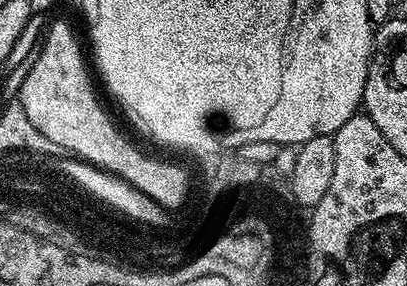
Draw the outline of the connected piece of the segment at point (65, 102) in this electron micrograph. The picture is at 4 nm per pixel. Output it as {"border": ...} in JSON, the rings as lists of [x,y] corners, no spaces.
{"border":[[[56,23],[49,29],[48,36],[45,37],[44,44],[41,45],[40,52],[32,63],[32,68],[24,75],[24,84],[21,85],[18,95],[18,101],[22,109],[26,109],[26,117],[30,117],[34,129],[39,129],[54,143],[64,143],[64,147],[76,147],[76,151],[80,151],[80,155],[88,155],[88,159],[96,159],[97,163],[104,163],[107,167],[116,167],[120,175],[128,175],[130,183],[136,183],[136,187],[144,187],[144,191],[148,191],[149,195],[156,195],[156,199],[162,200],[163,203],[186,203],[190,192],[184,188],[184,175],[176,171],[175,165],[171,161],[163,163],[151,154],[146,157],[136,155],[136,151],[132,151],[132,141],[120,136],[119,129],[104,112],[104,107],[100,104],[95,89],[92,88],[92,79],[88,76],[84,55],[86,59],[85,48],[84,51],[80,48],[70,24]]]}

